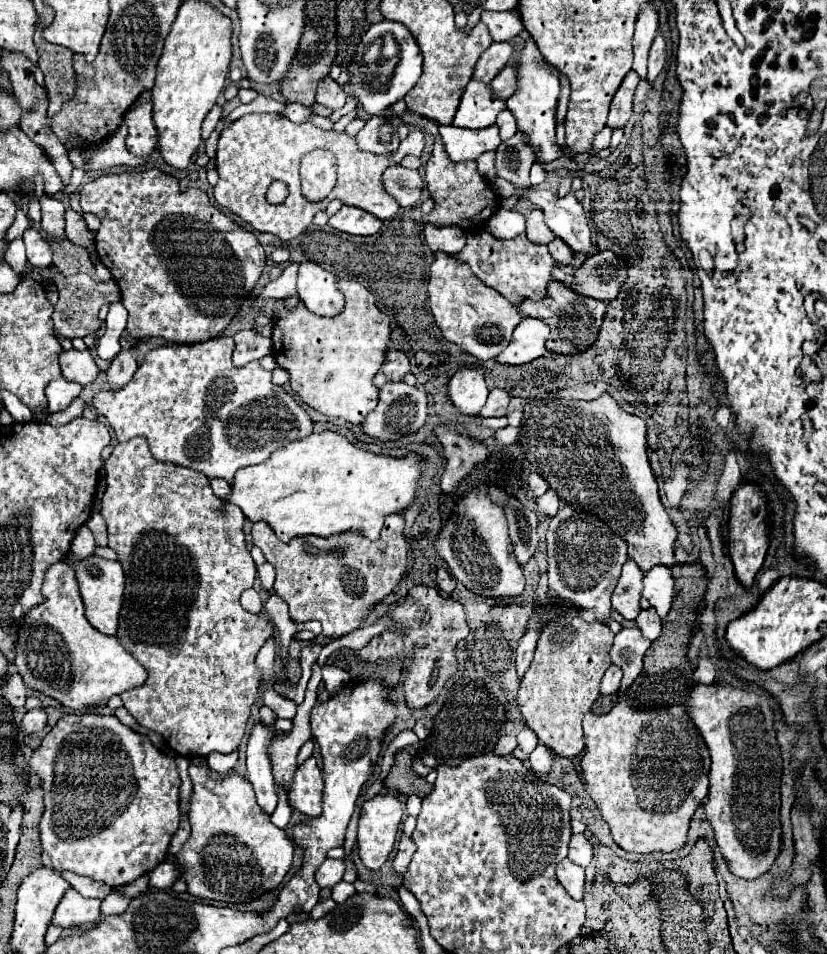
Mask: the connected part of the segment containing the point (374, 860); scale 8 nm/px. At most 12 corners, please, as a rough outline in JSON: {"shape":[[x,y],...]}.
{"shape":[[381,793],[363,805],[357,847],[379,869],[393,851],[403,807]]}

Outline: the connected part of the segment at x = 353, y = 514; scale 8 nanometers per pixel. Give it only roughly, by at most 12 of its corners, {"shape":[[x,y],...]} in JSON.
{"shape":[[333,431],[237,471],[223,505],[283,543],[377,539],[423,459]]}

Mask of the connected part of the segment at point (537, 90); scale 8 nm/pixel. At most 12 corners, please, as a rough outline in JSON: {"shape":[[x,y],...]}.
{"shape":[[525,41],[507,99],[537,163],[555,161],[557,71]]}

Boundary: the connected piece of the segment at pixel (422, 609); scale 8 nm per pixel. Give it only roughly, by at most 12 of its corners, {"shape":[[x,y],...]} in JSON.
{"shape":[[415,585],[363,661],[403,659],[407,707],[421,709],[457,671],[470,632],[463,605]]}

